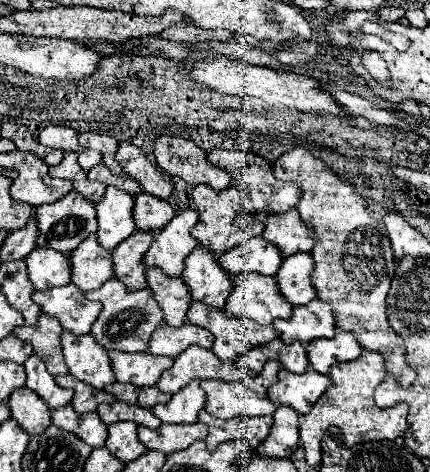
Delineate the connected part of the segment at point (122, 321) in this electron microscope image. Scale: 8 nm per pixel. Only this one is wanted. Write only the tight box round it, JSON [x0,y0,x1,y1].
[86,277,164,351]

